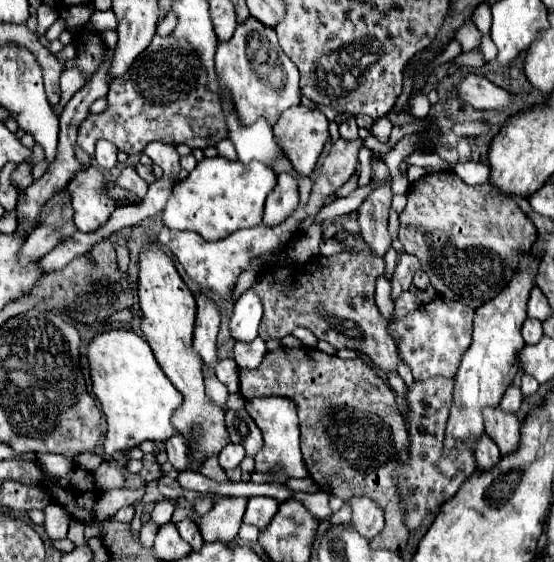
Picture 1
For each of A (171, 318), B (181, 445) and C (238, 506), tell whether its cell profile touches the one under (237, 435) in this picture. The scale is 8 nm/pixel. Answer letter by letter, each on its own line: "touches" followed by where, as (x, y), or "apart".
A: touches (226, 427)
B: apart
C: apart

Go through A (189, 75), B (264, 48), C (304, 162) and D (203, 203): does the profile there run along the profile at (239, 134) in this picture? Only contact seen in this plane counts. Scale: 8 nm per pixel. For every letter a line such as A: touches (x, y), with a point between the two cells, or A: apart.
A: touches (224, 118)
B: touches (237, 116)
C: touches (277, 141)
D: touches (252, 162)

